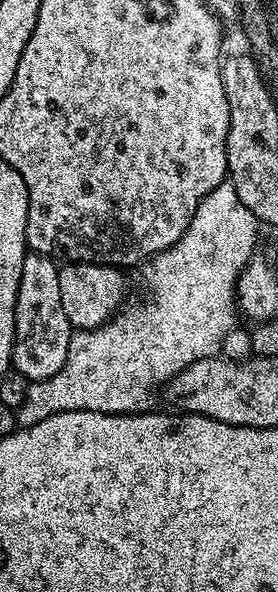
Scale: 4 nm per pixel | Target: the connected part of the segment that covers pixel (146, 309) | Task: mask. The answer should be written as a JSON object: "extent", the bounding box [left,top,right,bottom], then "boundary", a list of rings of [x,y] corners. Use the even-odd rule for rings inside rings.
{"extent":[16,181,262,428],"boundary":[[[231,181],[219,183],[213,191],[206,193],[206,197],[202,197],[190,225],[186,225],[186,233],[182,233],[182,237],[178,237],[178,241],[174,241],[174,245],[170,245],[170,249],[153,255],[151,259],[143,264],[144,287],[148,290],[148,300],[145,303],[136,303],[133,307],[125,306],[117,311],[102,327],[95,327],[92,331],[73,330],[70,337],[70,349],[66,353],[66,361],[62,365],[62,369],[58,369],[58,373],[54,373],[54,377],[29,382],[26,401],[22,401],[22,405],[16,411],[17,428],[33,427],[38,425],[38,421],[42,421],[54,413],[66,413],[67,411],[93,411],[94,413],[110,413],[111,415],[130,415],[153,410],[155,403],[152,402],[158,399],[158,392],[175,375],[182,373],[182,369],[186,369],[186,365],[190,365],[194,361],[217,358],[222,349],[222,341],[226,341],[226,333],[230,333],[230,329],[237,326],[236,282],[240,280],[240,274],[244,271],[244,266],[246,266],[249,259],[253,258],[255,251],[252,250],[256,247],[256,234],[260,230],[262,230],[261,224],[254,217],[254,213],[250,213],[250,209],[246,209],[246,205],[242,205],[242,201],[238,201],[238,189],[234,189]]]}

